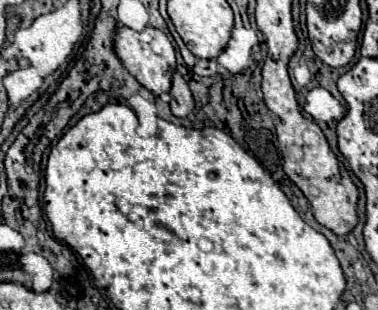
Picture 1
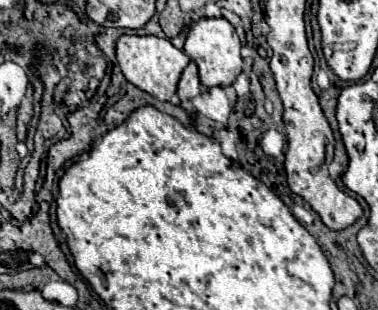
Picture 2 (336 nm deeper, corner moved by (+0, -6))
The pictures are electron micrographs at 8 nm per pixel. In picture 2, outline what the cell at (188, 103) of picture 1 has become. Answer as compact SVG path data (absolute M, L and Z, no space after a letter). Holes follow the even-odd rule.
M194 61L188 63L188 67L184 69L182 77L180 77L180 83L178 83L178 95L182 99L182 107L194 115L194 105L192 105L192 99L196 95L202 93L202 83L198 79L198 67Z

